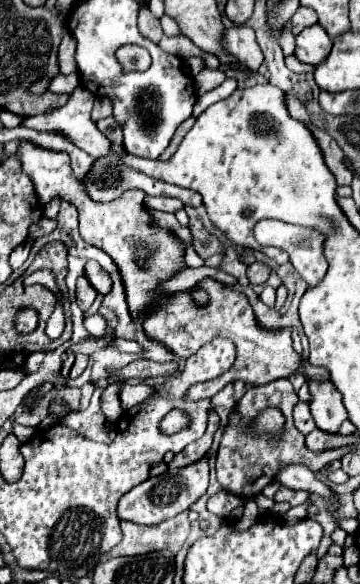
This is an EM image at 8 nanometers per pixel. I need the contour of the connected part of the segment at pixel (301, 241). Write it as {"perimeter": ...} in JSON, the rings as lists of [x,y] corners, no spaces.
{"perimeter":[[[260,220],[254,226],[254,238],[258,244],[262,246],[276,246],[282,248],[290,254],[290,262],[294,266],[294,270],[300,274],[300,278],[310,286],[318,286],[322,282],[322,278],[326,276],[326,258],[322,254],[322,234],[310,228],[302,228],[302,226],[294,226],[294,224],[284,224],[280,220]]]}

